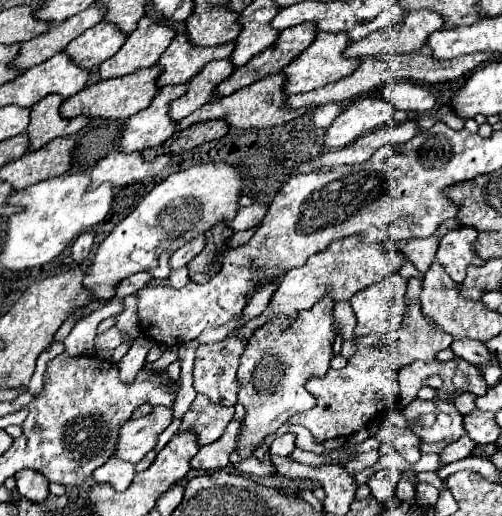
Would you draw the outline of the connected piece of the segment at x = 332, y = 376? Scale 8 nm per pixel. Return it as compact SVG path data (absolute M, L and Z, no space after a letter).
M410 278L408 290L406 290L406 314L400 330L396 336L358 336L354 340L354 354L348 358L346 368L342 370L328 370L326 376L318 378L312 376L306 384L306 388L314 394L316 406L308 412L296 414L290 418L290 424L306 426L318 444L330 440L330 438L348 438L362 428L366 428L370 422L374 422L378 413L390 409L390 404L398 399L398 370L406 364L412 364L414 360L430 362L434 356L448 348L452 344L452 338L440 330L436 330L420 312L420 292L422 282L416 278Z

